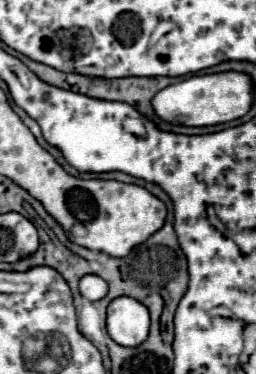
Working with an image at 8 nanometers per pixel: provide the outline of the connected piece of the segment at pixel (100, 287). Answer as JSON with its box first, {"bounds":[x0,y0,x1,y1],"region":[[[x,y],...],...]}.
{"bounds":[79,274,107,302],"region":[[[87,274],[81,278],[79,282],[79,292],[83,298],[95,302],[95,300],[101,300],[105,294],[107,294],[107,284],[105,280],[101,280],[99,276],[95,274]]]}

